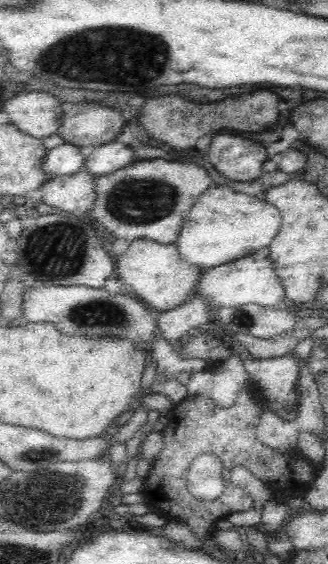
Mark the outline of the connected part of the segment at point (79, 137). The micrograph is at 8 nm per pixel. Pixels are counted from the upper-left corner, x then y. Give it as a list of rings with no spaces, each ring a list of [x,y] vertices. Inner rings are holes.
[[[92,102],[81,103],[64,113],[56,134],[68,144],[98,146],[116,140],[123,128],[127,124],[121,110],[115,109],[115,105]]]

